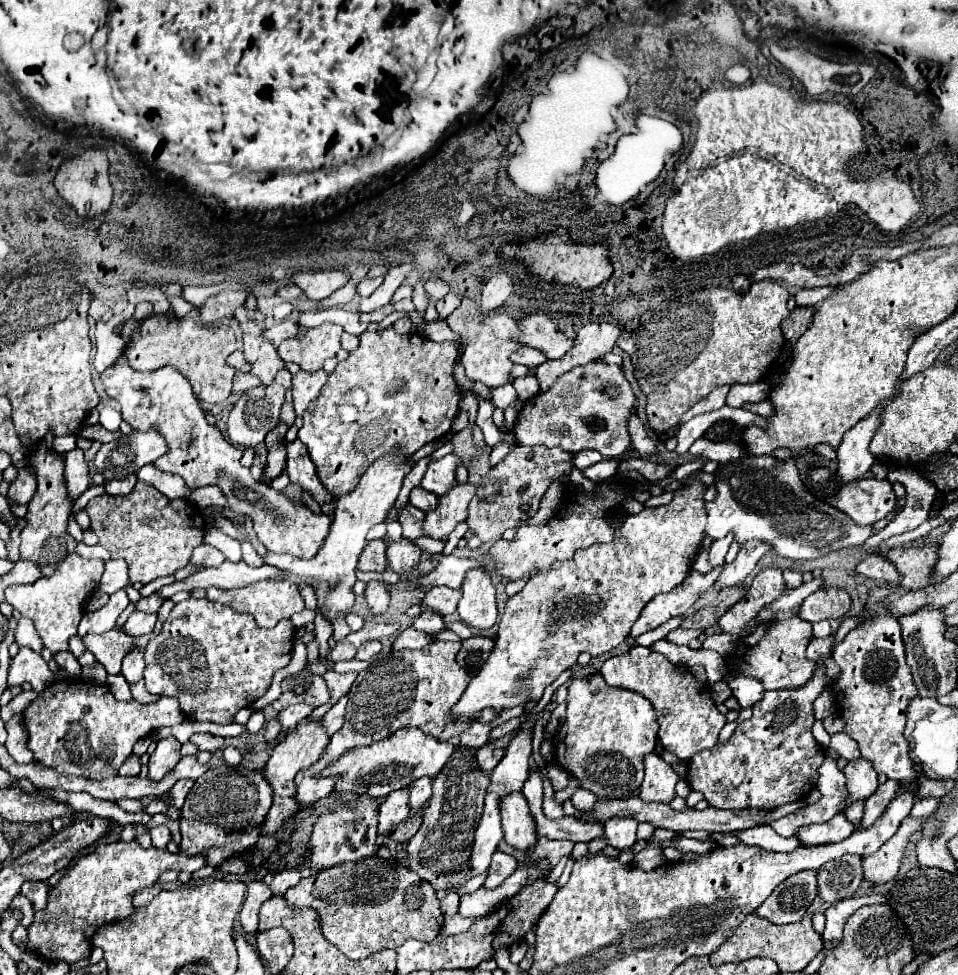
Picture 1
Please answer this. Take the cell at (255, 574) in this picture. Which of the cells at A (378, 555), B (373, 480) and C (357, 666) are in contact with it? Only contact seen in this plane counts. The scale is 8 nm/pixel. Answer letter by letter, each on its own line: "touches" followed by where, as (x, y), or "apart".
A: apart
B: touches (273, 565)
C: apart

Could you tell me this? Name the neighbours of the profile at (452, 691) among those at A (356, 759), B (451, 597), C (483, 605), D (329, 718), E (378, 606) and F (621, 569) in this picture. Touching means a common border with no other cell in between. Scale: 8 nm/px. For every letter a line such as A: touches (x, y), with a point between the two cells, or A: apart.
A: touches (370, 745)
B: apart
C: apart
D: touches (343, 716)
E: apart
F: touches (453, 706)

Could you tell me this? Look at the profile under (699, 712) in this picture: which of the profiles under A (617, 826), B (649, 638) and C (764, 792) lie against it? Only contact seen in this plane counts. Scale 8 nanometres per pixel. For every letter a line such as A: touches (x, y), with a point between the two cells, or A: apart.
A: apart
B: touches (642, 646)
C: touches (702, 751)

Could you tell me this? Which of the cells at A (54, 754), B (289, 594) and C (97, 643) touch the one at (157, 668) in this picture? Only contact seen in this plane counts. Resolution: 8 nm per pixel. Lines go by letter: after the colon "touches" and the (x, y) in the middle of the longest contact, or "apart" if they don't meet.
A: touches (178, 704)
B: touches (245, 613)
C: touches (151, 639)

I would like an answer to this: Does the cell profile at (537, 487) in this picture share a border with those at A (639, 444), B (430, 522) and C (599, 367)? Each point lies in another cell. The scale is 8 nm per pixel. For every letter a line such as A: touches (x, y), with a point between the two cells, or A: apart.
A: apart
B: touches (468, 504)
C: touches (546, 447)

